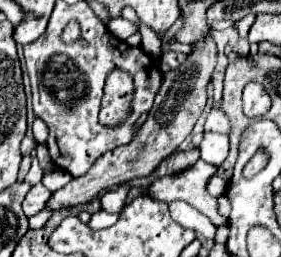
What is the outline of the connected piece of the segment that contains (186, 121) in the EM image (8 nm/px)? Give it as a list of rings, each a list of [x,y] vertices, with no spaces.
[[[207,35],[203,41],[195,43],[195,51],[187,57],[187,61],[179,69],[163,75],[163,85],[155,97],[155,103],[147,115],[147,121],[143,123],[141,131],[135,135],[135,139],[129,145],[117,147],[117,149],[101,155],[85,175],[71,179],[69,185],[65,185],[63,189],[59,189],[53,195],[41,183],[33,185],[23,199],[25,215],[31,217],[31,215],[39,213],[45,207],[45,203],[47,203],[47,209],[51,209],[51,211],[83,205],[83,203],[93,201],[99,193],[107,191],[109,187],[151,175],[155,171],[155,167],[181,145],[181,141],[191,133],[193,125],[197,123],[197,119],[207,103],[205,87],[211,81],[215,63],[217,63],[217,47],[211,41],[211,37]]]

